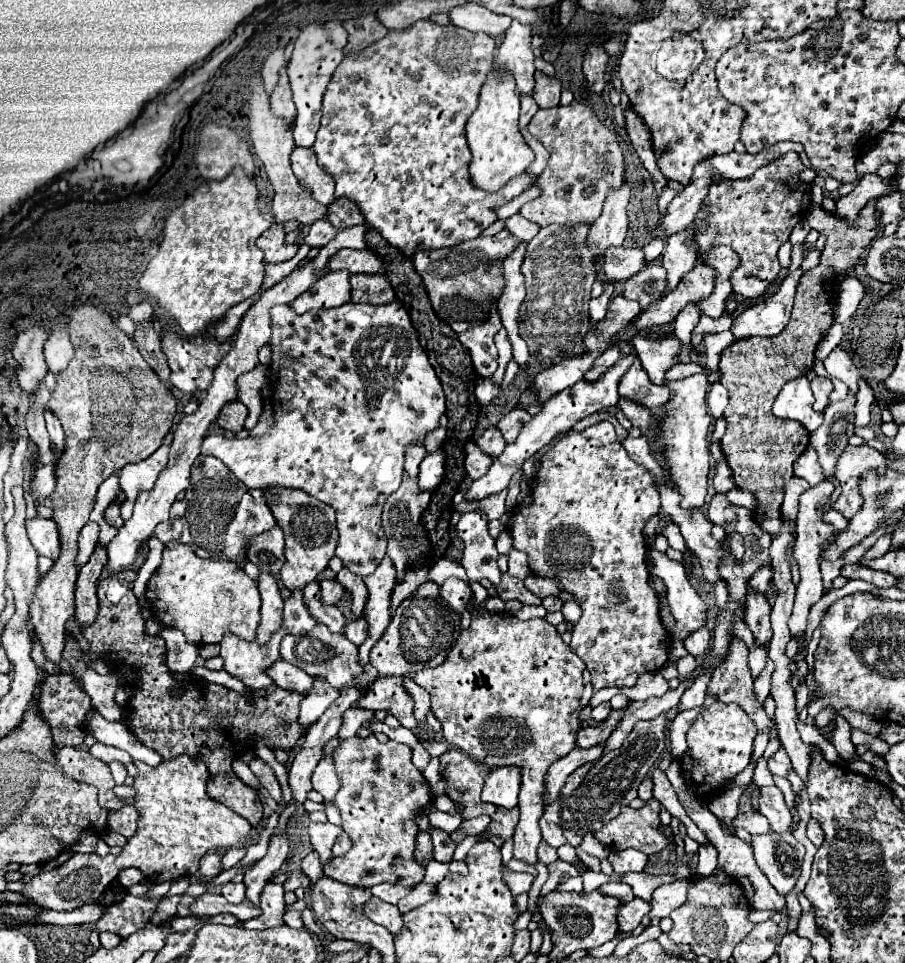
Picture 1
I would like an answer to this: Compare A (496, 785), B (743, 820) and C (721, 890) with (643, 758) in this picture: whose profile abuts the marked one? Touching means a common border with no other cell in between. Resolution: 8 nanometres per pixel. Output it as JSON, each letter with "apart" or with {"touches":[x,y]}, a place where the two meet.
{"A":"apart","B":"apart","C":"apart"}

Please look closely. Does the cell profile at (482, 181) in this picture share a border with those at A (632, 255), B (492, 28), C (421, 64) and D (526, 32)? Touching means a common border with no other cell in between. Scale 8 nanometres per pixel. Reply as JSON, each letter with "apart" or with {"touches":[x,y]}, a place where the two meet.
{"A":"apart","B":"apart","C":{"touches":[470,149]},"D":{"touches":[514,80]}}

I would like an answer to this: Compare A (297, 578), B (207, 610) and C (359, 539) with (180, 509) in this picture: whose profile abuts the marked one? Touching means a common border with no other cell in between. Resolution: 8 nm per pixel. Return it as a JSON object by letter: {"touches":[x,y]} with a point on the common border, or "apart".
{"A":{"touches":[269,508]},"B":{"touches":[202,557]},"C":{"touches":[232,472]}}

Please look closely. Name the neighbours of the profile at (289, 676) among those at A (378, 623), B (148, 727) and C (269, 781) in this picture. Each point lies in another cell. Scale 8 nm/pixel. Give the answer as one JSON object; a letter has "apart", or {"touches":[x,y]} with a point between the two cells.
{"A":"apart","B":{"touches":[288,690]},"C":"apart"}

